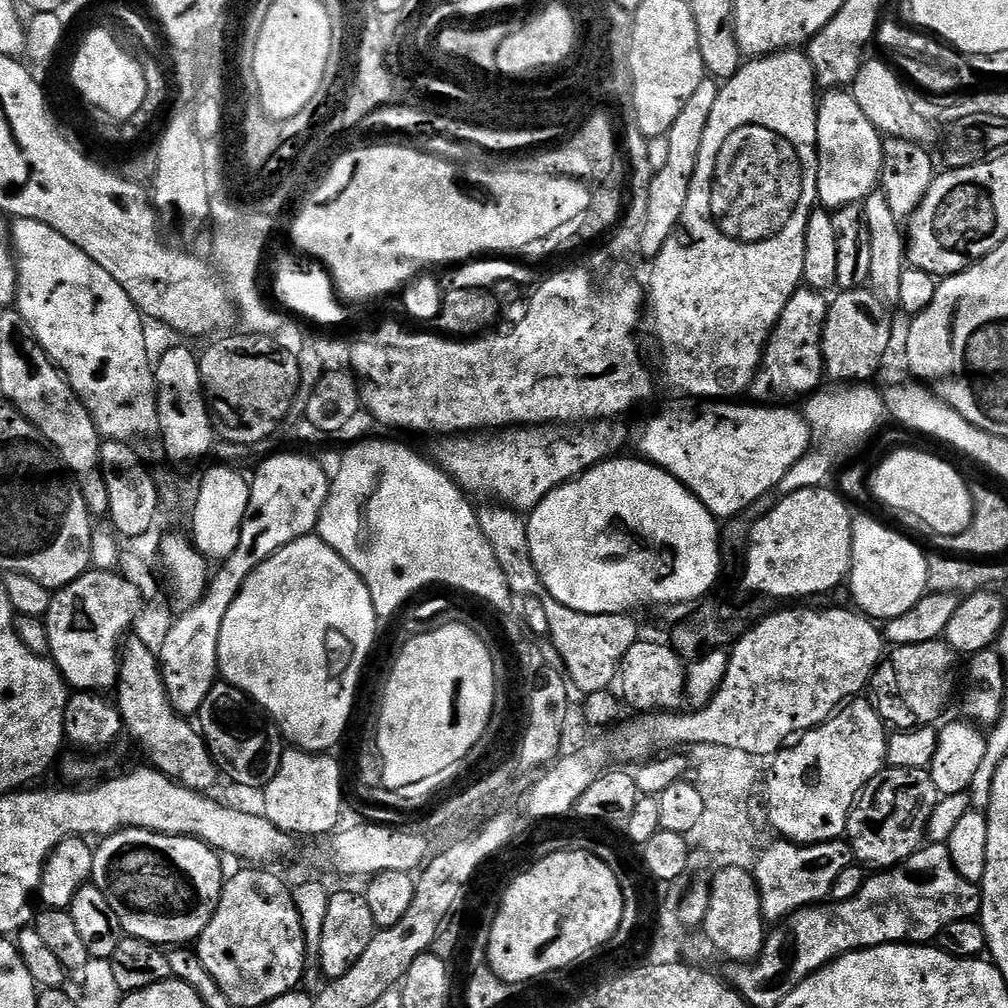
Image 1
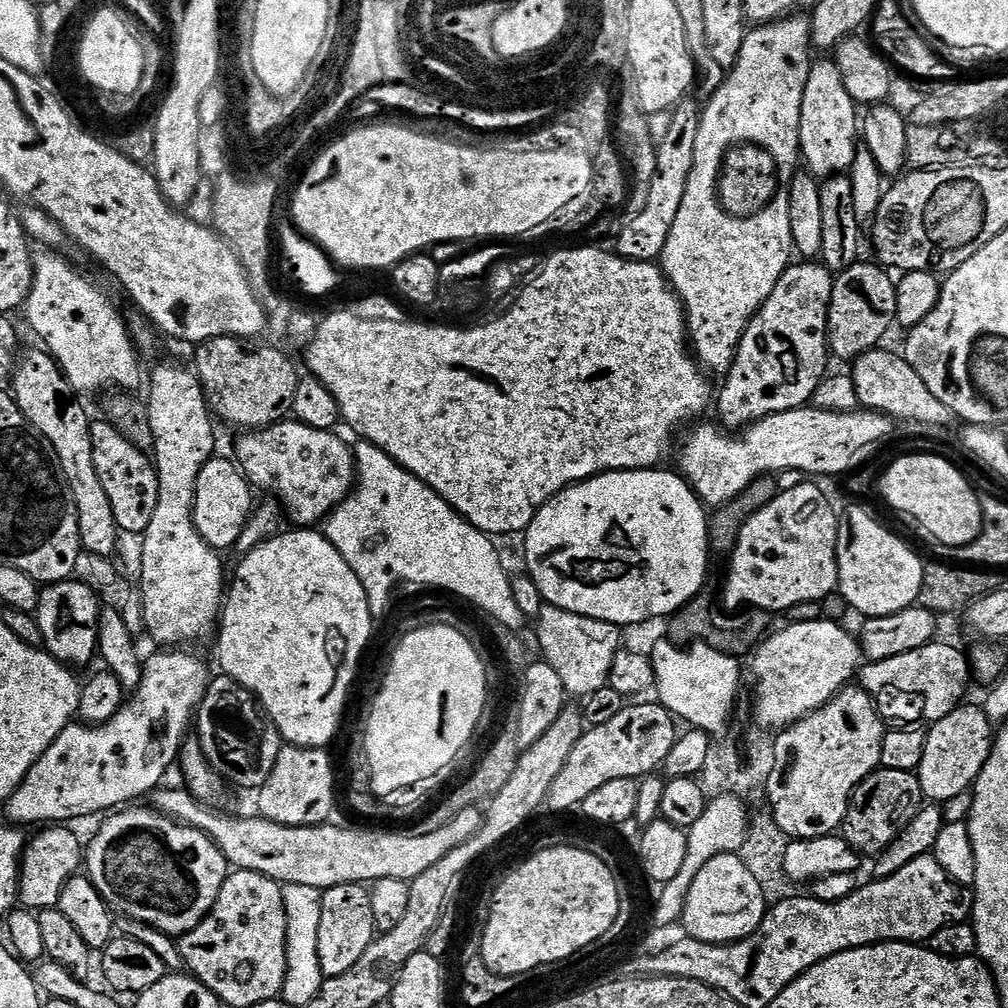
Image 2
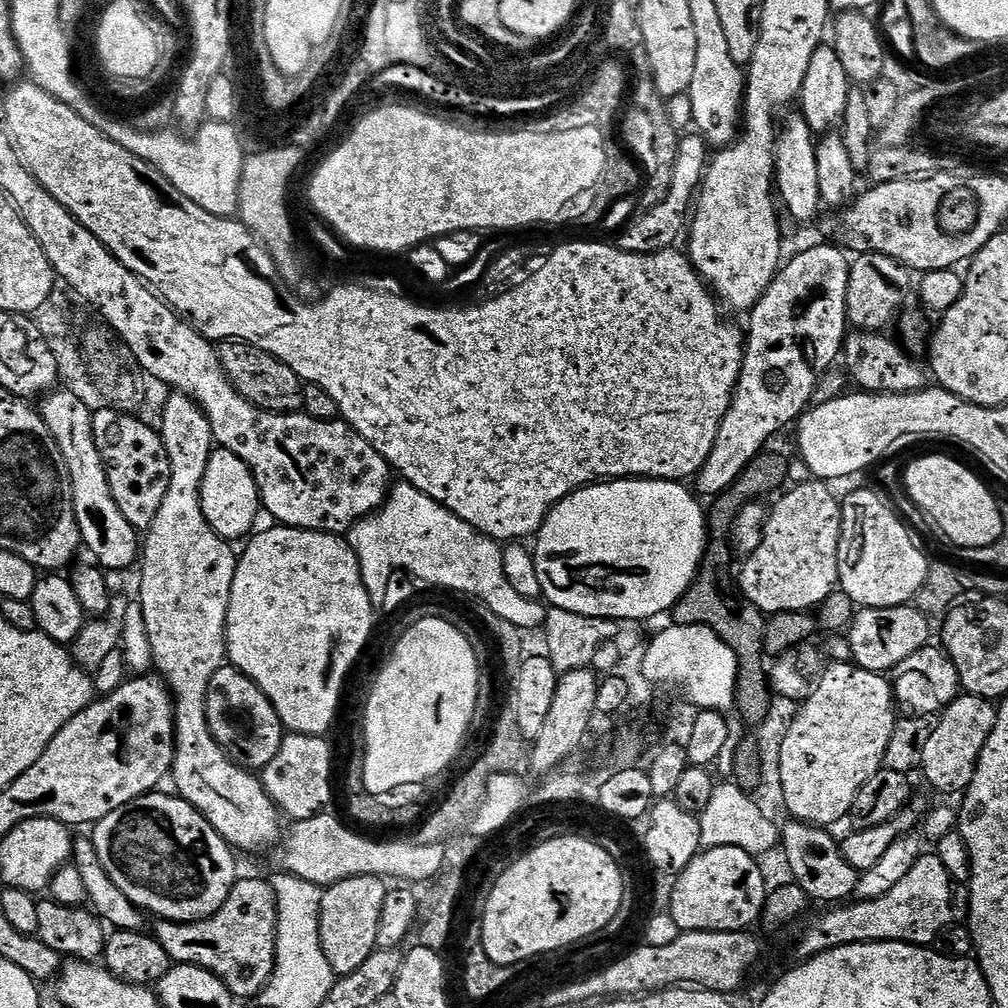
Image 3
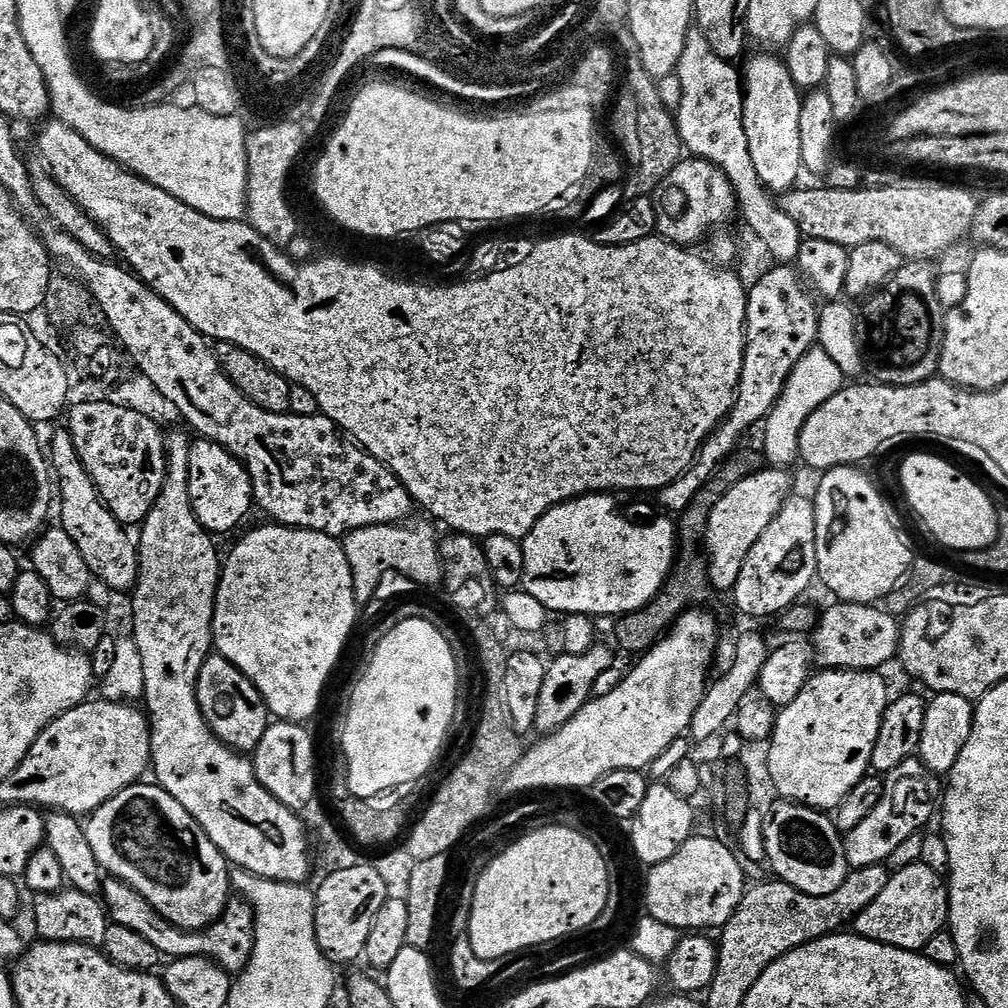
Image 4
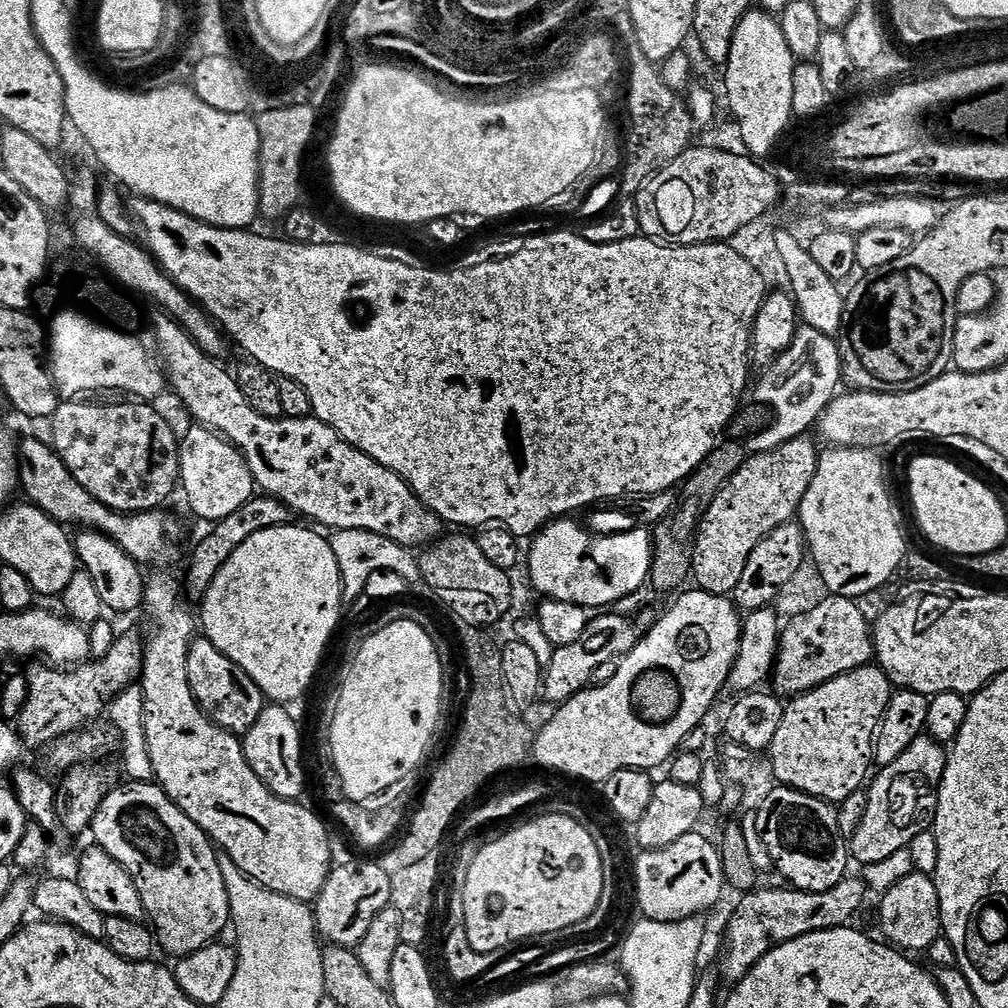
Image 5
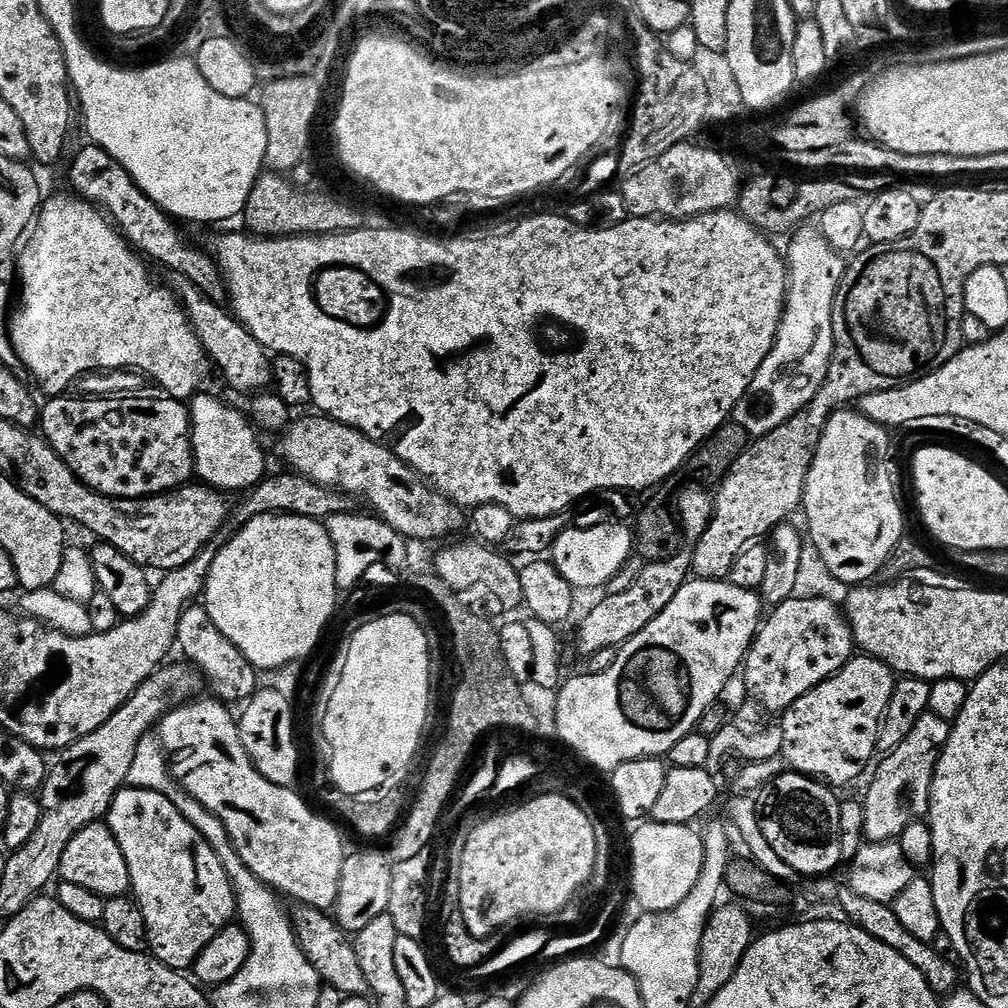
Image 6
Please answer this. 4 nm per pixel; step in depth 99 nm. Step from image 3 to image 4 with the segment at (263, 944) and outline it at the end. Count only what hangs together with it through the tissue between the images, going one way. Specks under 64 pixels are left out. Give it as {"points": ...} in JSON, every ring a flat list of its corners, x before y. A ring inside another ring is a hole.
{"points":[[108,878,102,884,102,903,110,917,111,923,126,926,134,930,134,934,142,934,150,946,160,951,161,957,179,958,181,956,205,956,229,974,243,972,252,957,254,934,256,933,256,918,252,915,252,907,243,898,229,899,224,915,203,930,185,930,176,928,169,920,161,916,160,911,142,894,138,894,124,881]]}

